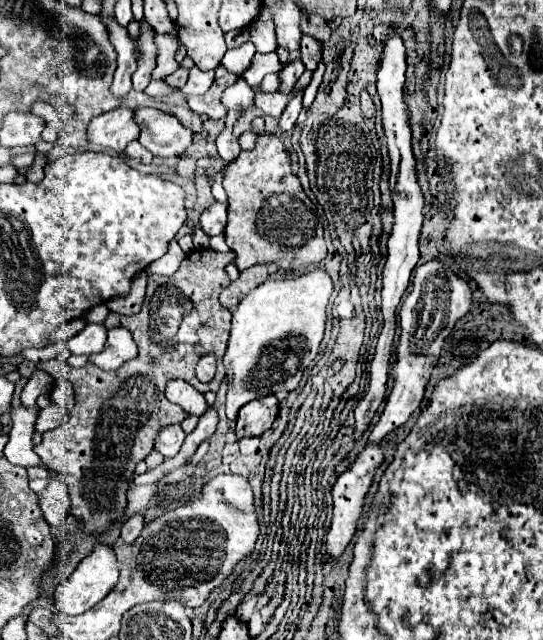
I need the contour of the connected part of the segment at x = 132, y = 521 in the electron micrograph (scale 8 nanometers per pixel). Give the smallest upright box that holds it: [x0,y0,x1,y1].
[121,514,145,544]

